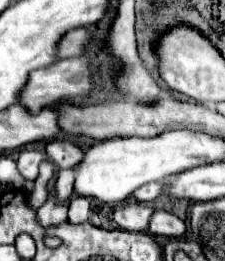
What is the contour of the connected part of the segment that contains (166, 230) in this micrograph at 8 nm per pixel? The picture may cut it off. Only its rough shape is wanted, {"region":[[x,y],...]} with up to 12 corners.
{"region":[[167,211],[151,215],[149,233],[183,237],[185,223]]}

